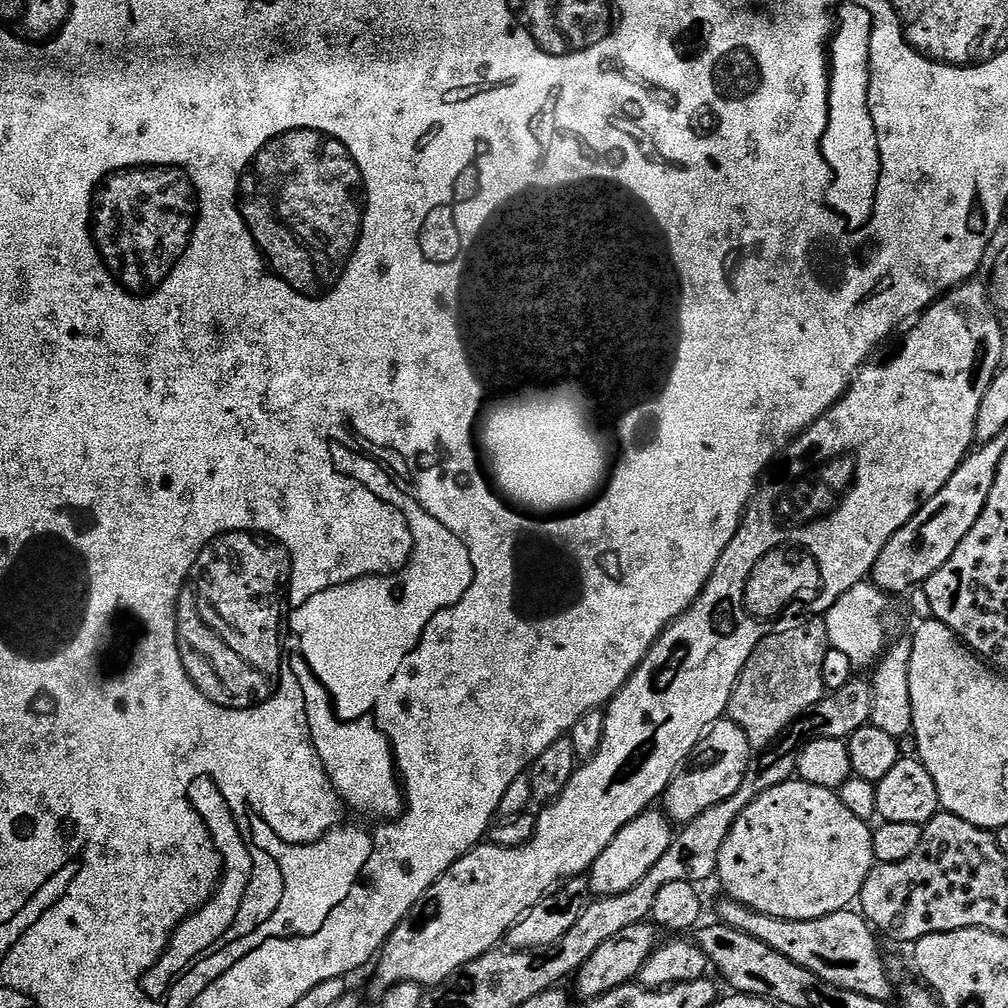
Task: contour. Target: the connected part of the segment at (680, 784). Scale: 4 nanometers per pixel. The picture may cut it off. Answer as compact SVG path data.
M721 718L708 729L696 744L688 759L676 769L674 778L668 784L662 797L662 808L673 825L683 826L690 823L698 814L726 802L742 786L742 778L748 772L748 761L754 749L748 745L746 734L732 720Z

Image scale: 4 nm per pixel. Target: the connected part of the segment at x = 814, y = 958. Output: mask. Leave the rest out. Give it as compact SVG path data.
M724 898L716 912L720 915L717 916L719 923L742 930L742 934L750 934L750 938L758 938L758 942L766 942L770 950L778 950L778 954L790 958L790 962L818 974L818 978L842 990L875 1000L893 999L894 984L892 988L892 980L876 946L877 937L859 911L835 912L817 920L776 920L736 900Z

